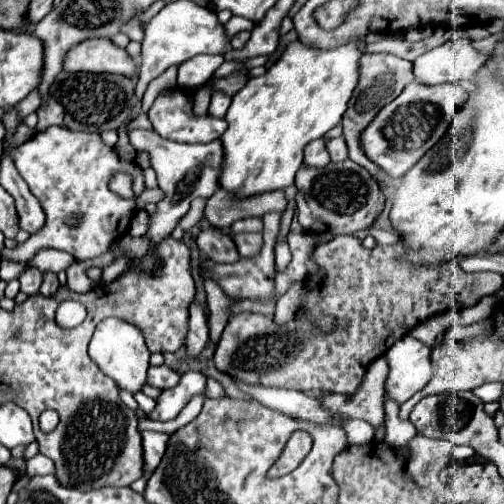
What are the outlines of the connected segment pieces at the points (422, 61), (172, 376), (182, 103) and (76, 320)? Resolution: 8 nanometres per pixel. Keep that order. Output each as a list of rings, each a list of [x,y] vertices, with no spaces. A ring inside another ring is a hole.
[[[451,39],[417,57],[413,61],[413,73],[425,85],[457,83],[461,79],[473,79],[485,59],[487,55],[475,51],[469,39]]]
[[[167,365],[161,367],[149,367],[147,371],[147,385],[157,387],[157,389],[169,389],[179,383],[179,373],[175,369],[169,369]]]
[[[161,91],[159,97],[155,99],[155,105],[149,111],[149,121],[153,123],[153,129],[161,137],[173,139],[173,141],[183,141],[183,143],[209,143],[209,141],[219,139],[223,135],[223,131],[227,129],[225,119],[215,119],[215,117],[209,117],[209,115],[195,117],[191,113],[191,101],[179,91],[177,93]]]
[[[64,301],[56,311],[56,322],[63,328],[74,328],[84,321],[86,314],[86,307],[80,302]]]

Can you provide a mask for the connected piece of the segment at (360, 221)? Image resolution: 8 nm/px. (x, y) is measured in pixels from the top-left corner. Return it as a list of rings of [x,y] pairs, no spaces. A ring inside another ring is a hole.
[[[351,159],[343,163],[329,163],[325,169],[301,167],[295,179],[297,187],[297,221],[305,231],[315,233],[357,233],[369,229],[379,213],[383,211],[385,197],[379,189],[377,179],[369,175],[367,169],[353,163]]]

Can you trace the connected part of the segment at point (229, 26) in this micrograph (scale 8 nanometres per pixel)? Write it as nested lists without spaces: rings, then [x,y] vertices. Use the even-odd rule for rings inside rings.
[[[233,15],[225,25],[225,34],[231,38],[233,35],[237,35],[239,31],[253,31],[253,27],[255,27],[253,21],[249,21],[249,19],[245,19],[245,17]]]

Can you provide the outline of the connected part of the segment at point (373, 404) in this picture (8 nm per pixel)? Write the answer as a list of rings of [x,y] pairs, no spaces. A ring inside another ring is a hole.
[[[379,357],[369,365],[365,373],[365,381],[355,395],[335,395],[327,393],[317,397],[325,409],[329,409],[335,417],[341,419],[365,419],[375,429],[384,422],[384,383],[389,373],[389,365],[385,357]]]

